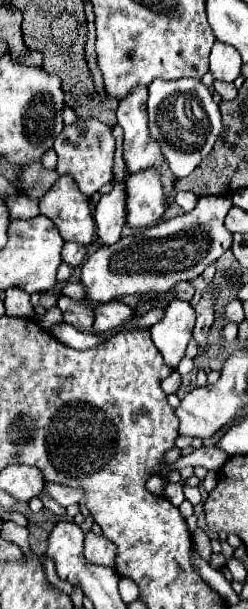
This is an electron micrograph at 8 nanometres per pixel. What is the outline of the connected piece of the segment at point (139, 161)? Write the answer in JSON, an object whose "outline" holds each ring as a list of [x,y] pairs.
{"outline":[[[135,88],[125,100],[119,102],[119,108],[117,108],[117,124],[119,124],[119,126],[123,128],[123,132],[125,132],[123,158],[125,158],[125,164],[127,164],[129,174],[155,168],[155,170],[161,174],[161,184],[163,184],[165,200],[167,200],[167,204],[171,204],[173,194],[175,194],[175,180],[177,180],[177,178],[173,178],[173,172],[169,170],[169,164],[165,162],[165,158],[161,158],[161,146],[157,146],[157,142],[153,142],[153,138],[151,138],[151,134],[149,134],[145,102],[147,102],[147,88]]]}

